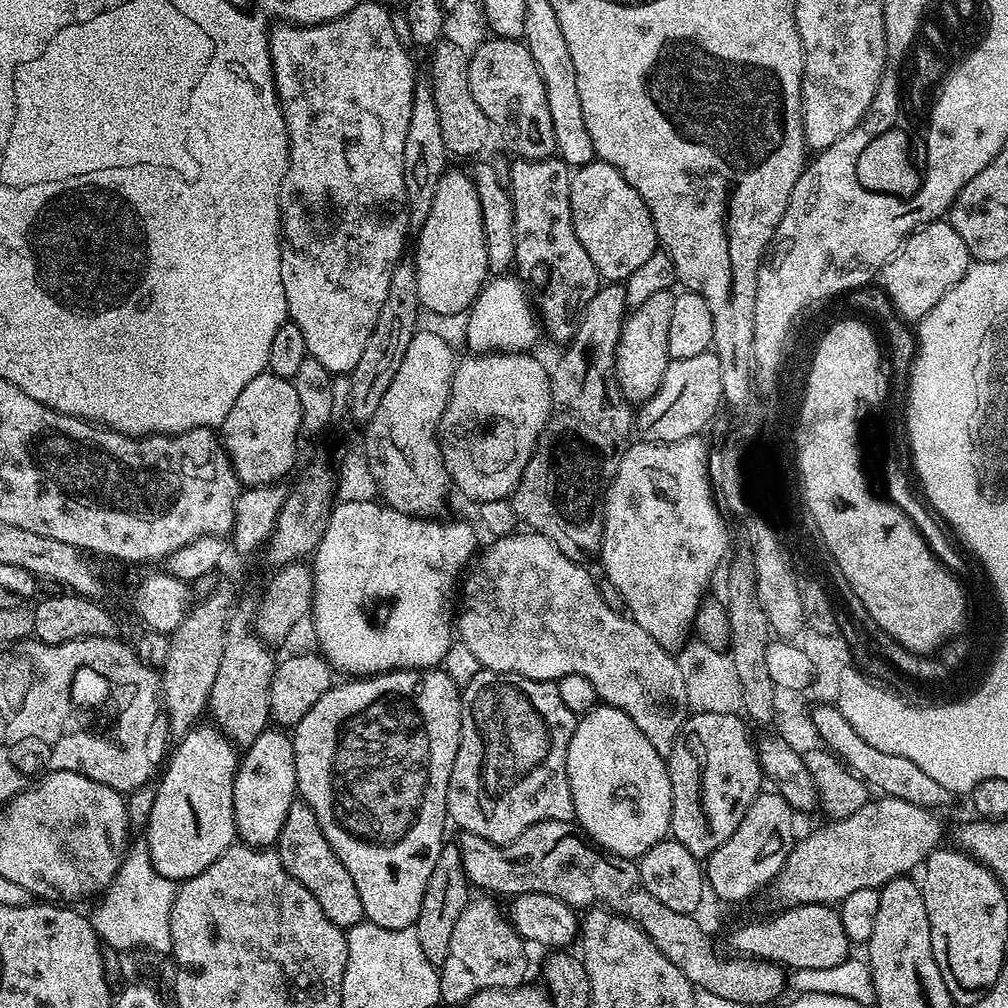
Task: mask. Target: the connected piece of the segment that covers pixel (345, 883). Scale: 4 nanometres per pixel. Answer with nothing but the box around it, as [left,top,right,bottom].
[278,802,365,930]

